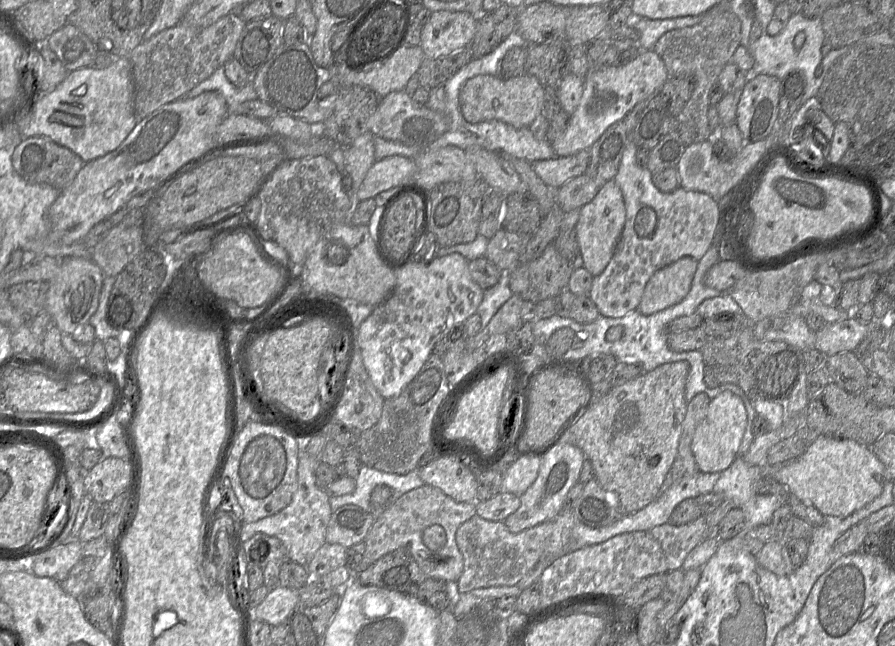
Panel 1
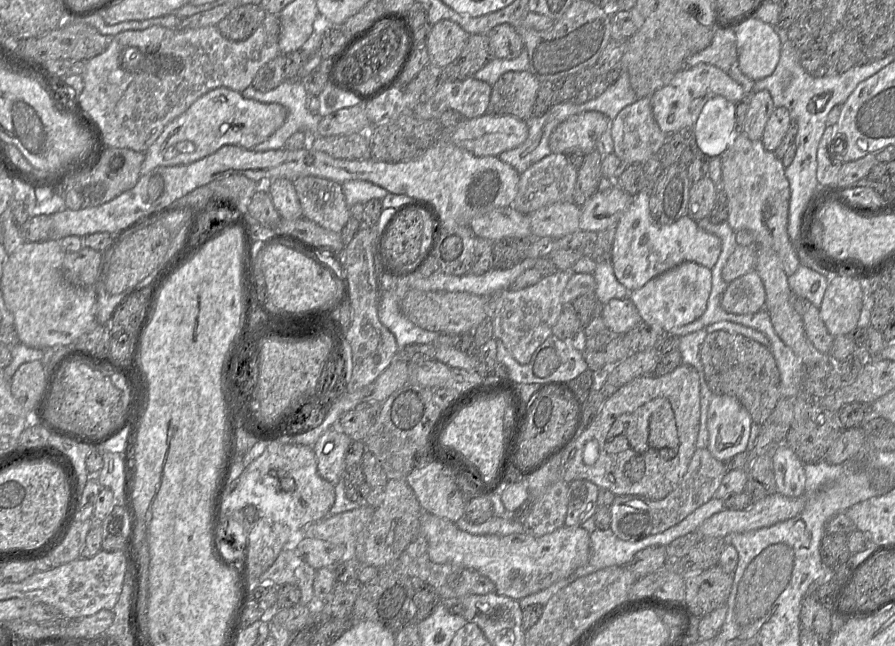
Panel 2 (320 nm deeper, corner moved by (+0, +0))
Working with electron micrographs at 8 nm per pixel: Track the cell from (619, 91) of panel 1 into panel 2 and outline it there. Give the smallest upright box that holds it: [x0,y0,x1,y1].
[650,63,747,134]

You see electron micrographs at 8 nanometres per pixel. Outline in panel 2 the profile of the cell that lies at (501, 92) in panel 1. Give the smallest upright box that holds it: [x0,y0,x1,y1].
[549,111,612,153]

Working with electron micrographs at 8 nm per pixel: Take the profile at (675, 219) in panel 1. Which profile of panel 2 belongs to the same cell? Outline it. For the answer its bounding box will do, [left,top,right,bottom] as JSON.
[611,187,721,292]

